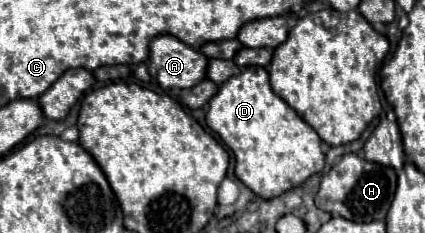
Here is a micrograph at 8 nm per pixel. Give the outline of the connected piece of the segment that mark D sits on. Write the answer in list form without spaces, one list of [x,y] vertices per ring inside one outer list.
[[[246,67],[240,75],[230,77],[224,87],[220,85],[208,103],[206,123],[234,153],[236,177],[260,199],[272,199],[296,189],[310,175],[324,169],[322,139],[272,91],[264,67]]]

